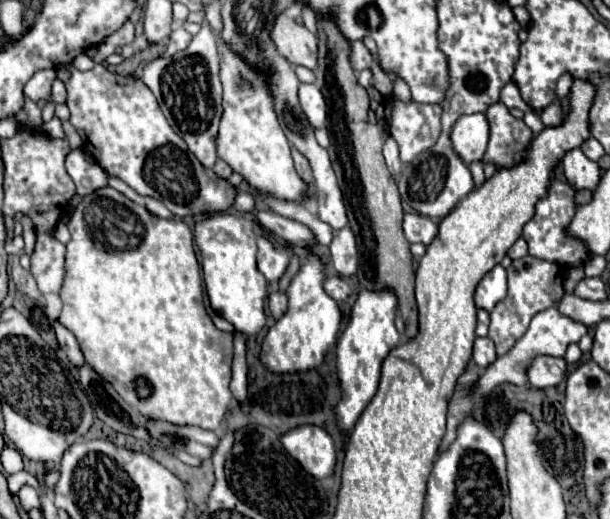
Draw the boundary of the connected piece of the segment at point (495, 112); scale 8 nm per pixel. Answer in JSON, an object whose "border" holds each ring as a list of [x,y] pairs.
{"border":[[[501,102],[489,106],[485,116],[491,126],[491,138],[483,162],[493,162],[497,168],[509,168],[523,160],[527,144],[533,138],[533,132],[525,122],[513,118]]]}

